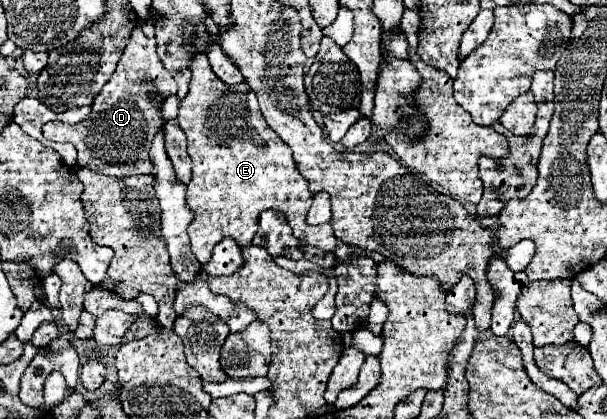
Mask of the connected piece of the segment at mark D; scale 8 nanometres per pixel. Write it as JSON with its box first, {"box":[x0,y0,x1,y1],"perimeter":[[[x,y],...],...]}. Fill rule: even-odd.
{"box":[44,26,178,178],"perimeter":[[[136,26],[122,52],[114,76],[104,84],[100,94],[94,98],[90,120],[78,126],[48,122],[44,126],[44,136],[48,140],[56,136],[58,142],[74,144],[78,150],[78,166],[82,168],[90,168],[94,172],[102,172],[106,176],[116,176],[116,178],[134,174],[152,174],[154,168],[150,168],[148,150],[154,132],[162,128],[162,120],[158,114],[158,106],[148,98],[148,88],[142,86],[142,78],[154,80],[156,90],[162,98],[168,98],[178,90],[174,78],[170,76],[170,72],[166,72],[164,64],[156,54],[156,40],[146,38],[142,28]]]}

